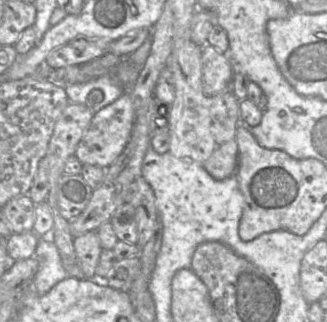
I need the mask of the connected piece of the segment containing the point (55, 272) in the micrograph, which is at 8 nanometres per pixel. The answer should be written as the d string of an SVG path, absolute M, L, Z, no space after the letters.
M39 239L35 254L32 257L35 257L39 264L38 271L33 279L33 290L36 294L46 294L58 282L68 277L59 251L53 242Z

